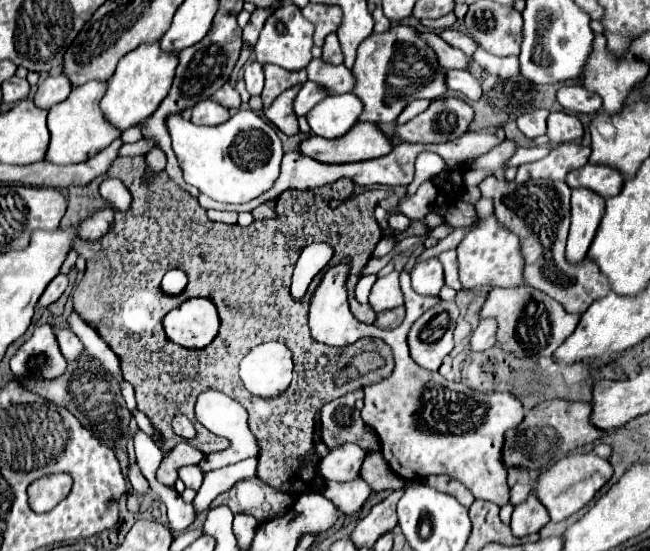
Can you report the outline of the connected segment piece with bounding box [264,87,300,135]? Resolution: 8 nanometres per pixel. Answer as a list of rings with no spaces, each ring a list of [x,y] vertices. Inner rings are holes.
[[[292,87],[284,91],[268,109],[264,109],[264,117],[276,125],[284,135],[296,135],[298,133],[298,119],[292,111],[292,101],[296,97],[300,87]]]

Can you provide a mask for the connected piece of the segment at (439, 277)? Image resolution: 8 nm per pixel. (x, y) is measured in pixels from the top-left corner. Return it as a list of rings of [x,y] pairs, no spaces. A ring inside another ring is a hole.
[[[438,259],[416,263],[416,267],[410,273],[410,279],[412,279],[412,289],[418,295],[438,297],[442,285],[444,285],[444,269],[442,269],[442,263]]]

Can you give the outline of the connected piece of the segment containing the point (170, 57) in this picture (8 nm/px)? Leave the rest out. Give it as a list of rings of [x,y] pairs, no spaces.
[[[158,41],[144,43],[138,49],[134,49],[132,53],[128,53],[118,63],[116,73],[108,81],[108,91],[100,103],[106,119],[112,121],[112,125],[118,127],[120,131],[126,131],[128,127],[150,117],[156,111],[156,107],[160,105],[160,101],[168,95],[176,65],[178,65],[178,55],[162,51]]]

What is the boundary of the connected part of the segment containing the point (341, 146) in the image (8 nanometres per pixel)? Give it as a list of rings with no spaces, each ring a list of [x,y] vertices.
[[[356,123],[338,139],[310,137],[300,151],[320,163],[354,163],[384,157],[392,151],[392,141],[374,123]]]

